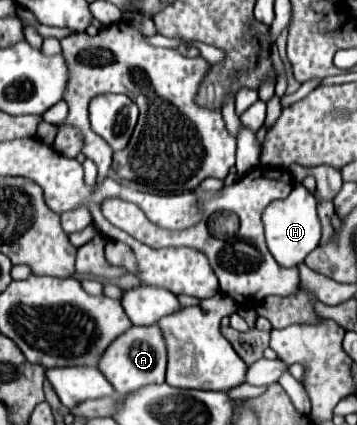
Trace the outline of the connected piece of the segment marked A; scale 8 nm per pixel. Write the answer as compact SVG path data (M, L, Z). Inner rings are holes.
M158 324L152 326L132 326L120 334L98 360L98 370L108 378L120 396L126 396L146 384L162 384L166 374L166 344Z

